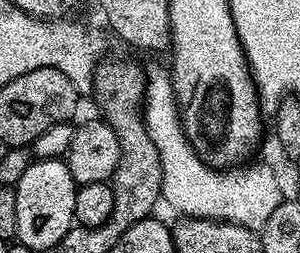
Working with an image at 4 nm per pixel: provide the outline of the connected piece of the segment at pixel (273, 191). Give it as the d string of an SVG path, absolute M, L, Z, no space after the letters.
M180 115L145 116L145 125L163 166L161 194L164 203L169 203L182 217L198 220L224 220L227 224L238 224L244 228L260 230L267 218L283 199L281 184L277 176L265 164L229 166L220 176L216 167L203 163L197 152L189 145L185 130L181 127Z

